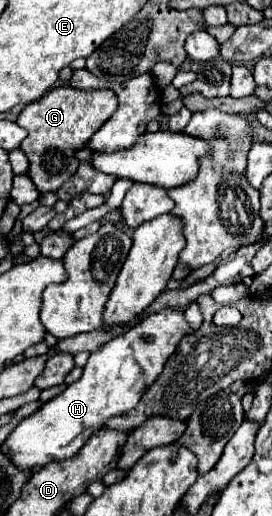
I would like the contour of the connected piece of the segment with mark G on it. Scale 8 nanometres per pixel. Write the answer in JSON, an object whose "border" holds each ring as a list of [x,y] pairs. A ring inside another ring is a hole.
{"border":[[[62,85],[22,109],[16,123],[28,131],[28,137],[22,141],[20,149],[30,159],[28,175],[40,193],[62,187],[62,183],[70,179],[70,175],[74,175],[74,171],[78,169],[74,151],[86,147],[90,137],[110,119],[116,107],[118,99],[110,89],[78,91],[70,85]]]}

